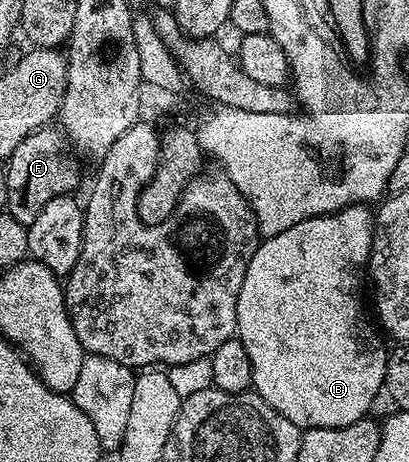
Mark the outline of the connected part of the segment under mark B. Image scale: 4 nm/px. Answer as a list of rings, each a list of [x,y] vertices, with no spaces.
[[[366,204],[346,206],[334,214],[321,214],[315,218],[300,220],[300,224],[292,224],[292,228],[284,228],[284,232],[263,237],[259,241],[255,254],[248,264],[241,285],[240,296],[236,300],[236,320],[238,328],[236,336],[248,348],[248,360],[252,360],[253,393],[259,394],[271,408],[280,412],[284,420],[292,420],[300,428],[315,430],[316,428],[344,428],[348,424],[356,424],[356,420],[367,417],[371,413],[370,405],[383,393],[386,381],[387,347],[382,347],[383,335],[376,329],[375,323],[366,319],[362,311],[362,298],[358,289],[364,282],[364,267],[370,261],[370,249],[374,239],[374,214]]]

